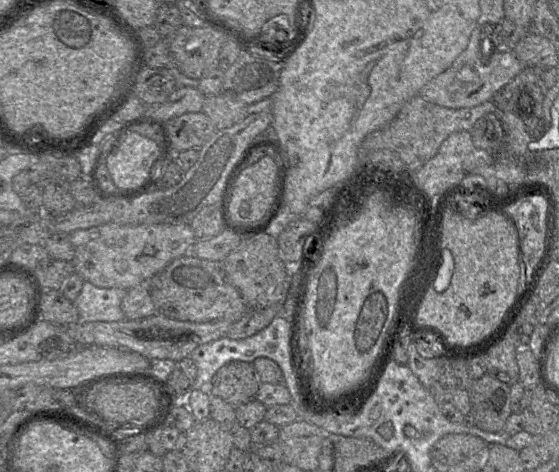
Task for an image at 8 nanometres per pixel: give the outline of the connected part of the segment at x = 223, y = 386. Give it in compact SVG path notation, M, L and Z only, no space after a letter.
M232 361L215 373L207 391L236 408L256 400L260 383L259 374L252 363Z

